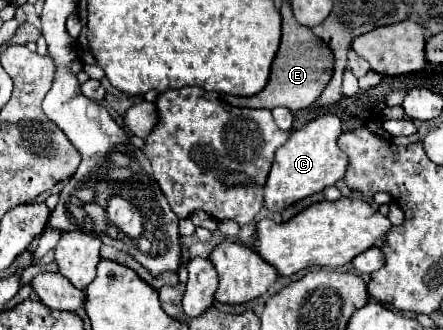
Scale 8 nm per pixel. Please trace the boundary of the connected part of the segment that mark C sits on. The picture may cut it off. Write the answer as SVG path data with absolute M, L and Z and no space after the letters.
M333 114L319 116L307 126L289 134L287 142L275 152L273 168L269 172L265 184L265 206L269 212L281 212L297 200L321 192L327 186L333 186L347 172L349 158L337 146L337 138L341 136L341 120Z

